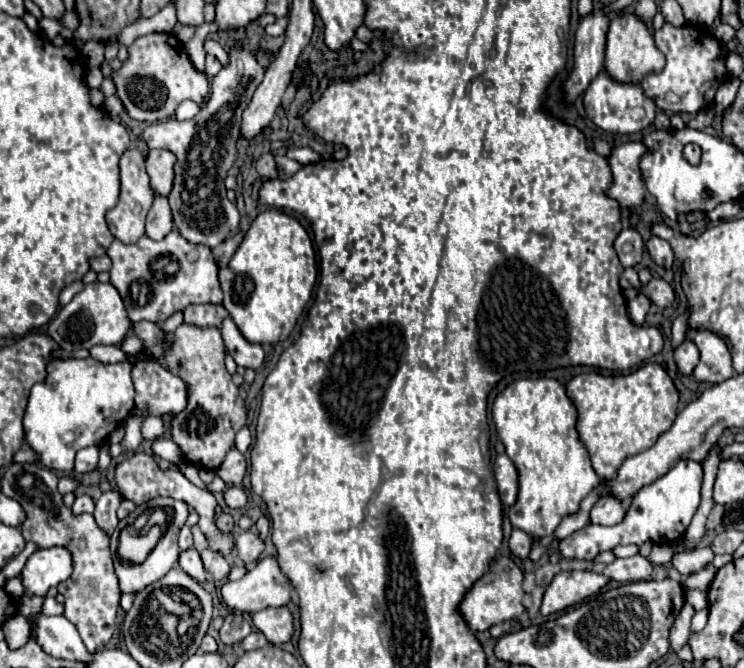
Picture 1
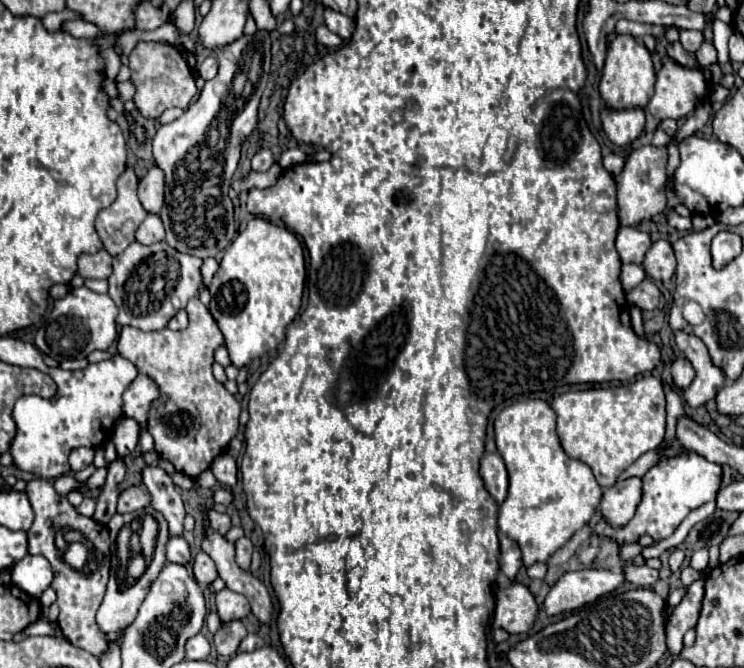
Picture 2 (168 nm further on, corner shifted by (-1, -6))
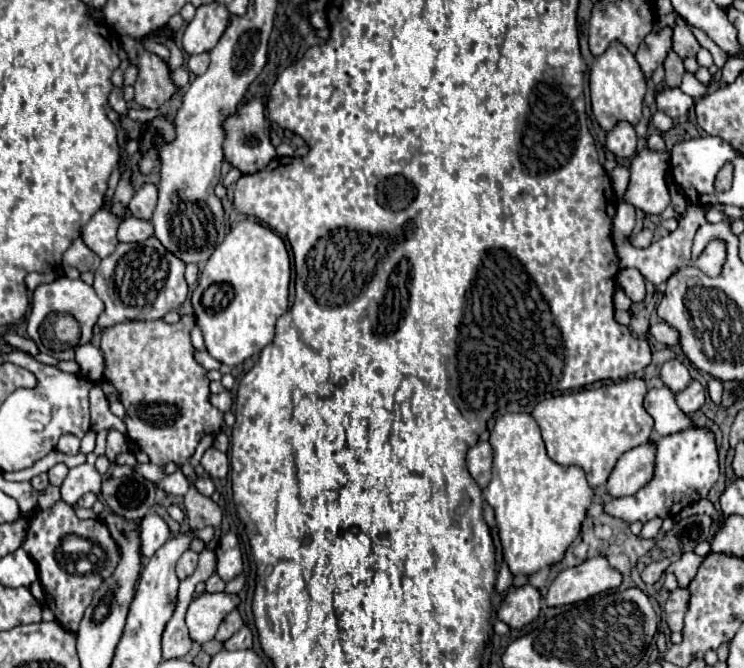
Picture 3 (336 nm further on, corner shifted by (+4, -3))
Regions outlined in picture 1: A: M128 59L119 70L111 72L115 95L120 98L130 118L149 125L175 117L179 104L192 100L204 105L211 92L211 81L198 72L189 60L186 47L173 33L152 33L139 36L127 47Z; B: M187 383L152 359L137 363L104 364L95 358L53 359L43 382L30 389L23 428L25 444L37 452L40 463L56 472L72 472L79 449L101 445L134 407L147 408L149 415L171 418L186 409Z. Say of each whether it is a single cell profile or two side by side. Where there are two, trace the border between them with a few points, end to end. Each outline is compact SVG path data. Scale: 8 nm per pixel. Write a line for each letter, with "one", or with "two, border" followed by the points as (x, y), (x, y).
A: one
B: two, border (133, 363), (130, 377), (134, 388), (135, 406)

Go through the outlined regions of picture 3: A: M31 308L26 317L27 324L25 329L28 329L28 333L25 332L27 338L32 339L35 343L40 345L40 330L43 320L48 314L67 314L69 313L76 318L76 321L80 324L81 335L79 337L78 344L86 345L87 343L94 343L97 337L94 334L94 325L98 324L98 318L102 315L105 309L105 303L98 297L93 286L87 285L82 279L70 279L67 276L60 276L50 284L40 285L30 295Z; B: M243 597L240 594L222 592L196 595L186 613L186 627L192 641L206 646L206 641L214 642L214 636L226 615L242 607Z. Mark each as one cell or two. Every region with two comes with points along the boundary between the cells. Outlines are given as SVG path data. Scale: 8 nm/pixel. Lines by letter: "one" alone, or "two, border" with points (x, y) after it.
A: one
B: one

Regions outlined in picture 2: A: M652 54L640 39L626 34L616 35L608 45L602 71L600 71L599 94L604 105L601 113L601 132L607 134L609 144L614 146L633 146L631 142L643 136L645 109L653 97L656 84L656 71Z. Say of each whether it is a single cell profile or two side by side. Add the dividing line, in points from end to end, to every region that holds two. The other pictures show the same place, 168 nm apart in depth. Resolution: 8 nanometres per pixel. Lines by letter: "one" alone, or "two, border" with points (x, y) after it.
A: two, border (604, 107), (615, 110), (635, 107), (644, 109)

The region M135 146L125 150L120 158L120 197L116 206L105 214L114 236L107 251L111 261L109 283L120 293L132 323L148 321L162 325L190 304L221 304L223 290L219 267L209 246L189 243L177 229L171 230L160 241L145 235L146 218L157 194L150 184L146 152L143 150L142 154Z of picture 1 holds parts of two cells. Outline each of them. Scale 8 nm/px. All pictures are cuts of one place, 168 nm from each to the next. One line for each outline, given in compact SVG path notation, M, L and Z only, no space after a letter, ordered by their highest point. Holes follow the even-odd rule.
M136 145L129 147L122 154L119 161L119 178L121 182L120 197L114 208L106 212L106 223L114 239L123 244L134 244L145 236L145 222L157 194L152 191L150 175L147 172L146 152L140 152Z
M177 229L160 241L146 235L134 244L114 239L107 256L111 261L109 283L120 293L132 323L148 321L162 325L190 304L222 303L219 267L212 249L205 244L189 243Z

